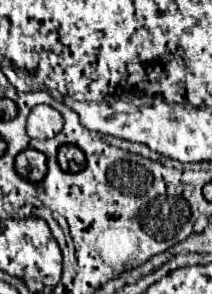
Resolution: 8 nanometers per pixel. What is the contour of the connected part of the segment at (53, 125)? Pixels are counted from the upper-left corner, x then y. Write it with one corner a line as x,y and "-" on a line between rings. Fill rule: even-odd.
40,104
40,106
34,106
30,112
26,132
30,138
48,140
48,138
54,138
62,130
62,126
64,126
62,114
46,104

